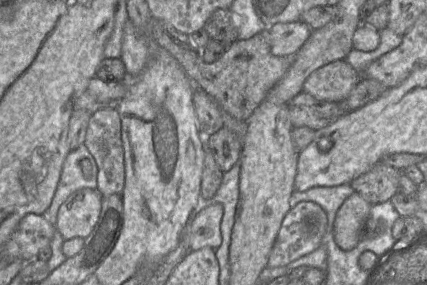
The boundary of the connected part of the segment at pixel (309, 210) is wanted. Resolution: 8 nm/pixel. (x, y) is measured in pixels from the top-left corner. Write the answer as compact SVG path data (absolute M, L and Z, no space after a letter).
M302 201L284 217L268 258L268 268L287 266L322 245L327 215L315 202Z

